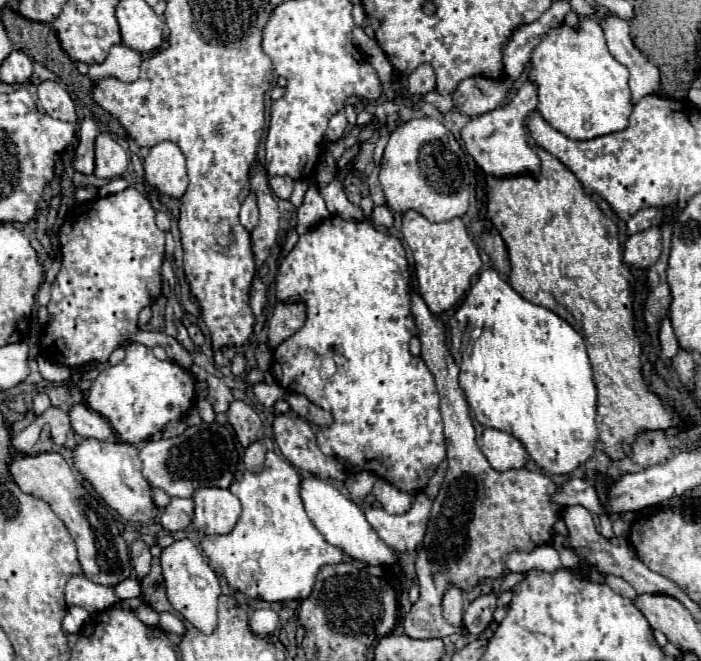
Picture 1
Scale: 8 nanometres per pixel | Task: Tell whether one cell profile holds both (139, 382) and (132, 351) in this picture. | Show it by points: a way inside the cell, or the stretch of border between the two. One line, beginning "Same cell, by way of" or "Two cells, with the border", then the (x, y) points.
Same cell, by way of (138, 367)

